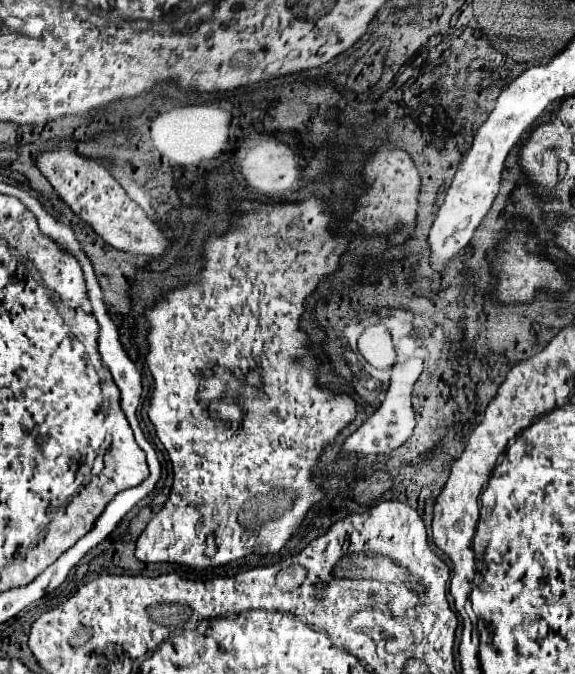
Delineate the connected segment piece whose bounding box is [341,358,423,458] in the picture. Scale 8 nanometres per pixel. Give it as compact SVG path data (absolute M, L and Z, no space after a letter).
M411 358L405 362L397 362L391 368L391 384L389 390L385 394L385 400L381 402L381 406L375 410L375 414L365 420L343 444L341 454L355 454L355 456L369 456L369 454L385 454L391 452L395 448L399 448L415 430L415 410L413 410L413 402L411 402L411 394L413 394L413 386L421 376L421 358Z

